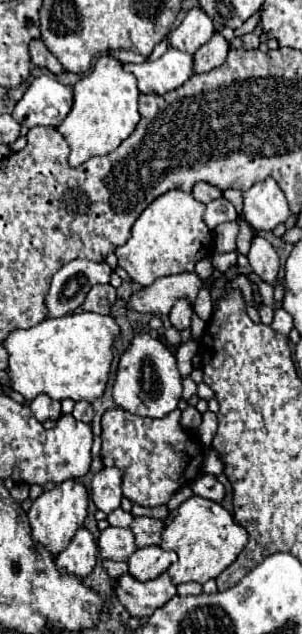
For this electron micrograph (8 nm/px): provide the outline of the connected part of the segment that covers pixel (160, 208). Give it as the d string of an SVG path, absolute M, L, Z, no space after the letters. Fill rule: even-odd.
M171 189L159 195L135 221L129 241L117 247L115 255L119 259L119 267L123 267L141 287L151 285L159 277L195 271L197 261L213 253L213 233L205 225L203 213L205 205L191 193Z

